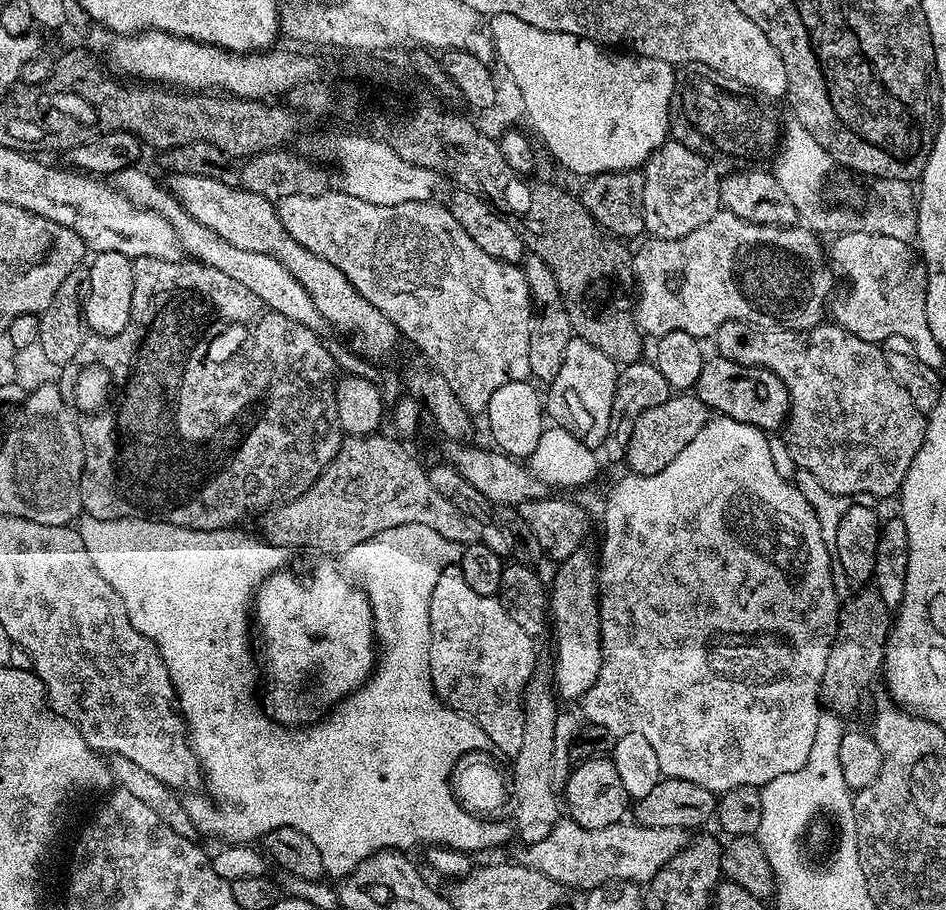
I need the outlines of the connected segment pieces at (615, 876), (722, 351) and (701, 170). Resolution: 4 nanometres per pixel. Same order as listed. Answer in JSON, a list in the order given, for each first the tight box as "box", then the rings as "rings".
[{"box":[522,818,689,890],"rings":[[[564,818],[552,827],[546,838],[523,849],[522,863],[546,874],[546,878],[554,878],[554,882],[568,890],[597,888],[611,880],[631,880],[644,886],[674,854],[681,852],[689,839],[683,828],[643,828],[635,822],[621,822],[602,826],[602,830],[586,830],[571,818]]]},{"box":[714,320,926,498],"rings":[[[741,320],[726,321],[716,331],[714,343],[716,343],[715,351],[719,355],[730,358],[739,364],[765,368],[774,374],[778,374],[778,378],[782,378],[792,403],[788,422],[782,429],[786,450],[790,450],[790,458],[794,458],[797,468],[810,470],[810,474],[814,474],[814,478],[818,478],[818,486],[822,486],[826,491],[839,496],[851,496],[853,498],[872,498],[868,496],[895,497],[899,493],[902,482],[906,478],[906,470],[910,470],[910,462],[914,458],[914,454],[918,454],[918,450],[924,441],[926,416],[925,413],[918,410],[918,406],[914,406],[910,394],[906,394],[906,390],[902,390],[902,386],[896,381],[894,374],[890,374],[890,370],[886,366],[886,358],[880,353],[879,347],[875,343],[862,341],[861,338],[848,333],[846,329],[841,328],[835,322],[822,322],[816,328],[808,328],[804,332],[795,332],[789,328],[758,328],[755,324],[747,324]]]},{"box":[642,138,722,240],"rings":[[[671,138],[665,140],[661,148],[655,148],[651,156],[648,158],[647,164],[643,165],[644,173],[644,189],[642,190],[642,210],[644,211],[644,232],[649,237],[657,240],[673,240],[674,238],[682,238],[686,234],[690,234],[690,230],[698,230],[698,226],[706,226],[706,222],[710,222],[710,218],[714,218],[716,212],[721,211],[722,205],[720,202],[720,182],[721,177],[716,176],[713,161],[707,160],[702,154],[698,154],[695,148],[687,148],[682,142]]]}]

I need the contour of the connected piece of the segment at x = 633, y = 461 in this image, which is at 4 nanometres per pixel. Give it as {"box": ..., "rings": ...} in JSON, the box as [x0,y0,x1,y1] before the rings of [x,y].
{"box":[624,394,710,476],"rings":[[[673,394],[666,402],[650,406],[650,410],[643,412],[634,422],[628,449],[624,451],[627,471],[643,476],[658,474],[658,470],[670,466],[670,462],[674,462],[674,458],[694,442],[694,434],[706,426],[709,418],[710,409],[695,394]]]}

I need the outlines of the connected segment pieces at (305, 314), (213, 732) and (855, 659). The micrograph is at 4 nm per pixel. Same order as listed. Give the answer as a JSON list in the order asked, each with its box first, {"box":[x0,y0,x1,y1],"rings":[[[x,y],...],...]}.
[{"box":[114,166,322,329],"rings":[[[133,166],[116,173],[114,184],[126,199],[132,200],[138,207],[152,209],[162,218],[166,218],[176,231],[183,251],[191,259],[222,270],[222,274],[234,278],[234,282],[242,282],[242,286],[246,286],[250,294],[258,294],[258,298],[262,298],[266,306],[278,310],[278,314],[286,314],[286,318],[307,328],[319,329],[321,327],[322,321],[310,294],[306,294],[302,282],[298,282],[298,278],[294,278],[294,274],[290,274],[290,270],[286,270],[282,262],[270,258],[270,254],[254,254],[254,250],[238,250],[238,246],[230,246],[230,242],[218,238],[214,230],[208,230],[206,226],[202,226],[202,222],[190,218],[190,214],[179,204],[167,187],[163,183],[156,184],[155,178],[150,173],[143,172],[140,166]]]},{"box":[78,514,514,878],"rings":[[[87,514],[81,515],[78,520],[78,531],[82,542],[86,546],[86,550],[91,552],[92,561],[95,568],[102,574],[102,578],[106,578],[106,582],[110,582],[110,586],[114,586],[114,590],[118,594],[118,598],[122,598],[122,606],[126,606],[126,614],[130,618],[130,622],[134,626],[134,630],[138,630],[138,634],[142,634],[149,642],[156,646],[160,652],[162,662],[166,666],[166,670],[172,679],[172,685],[176,691],[176,703],[178,711],[184,717],[186,731],[188,733],[188,742],[192,745],[192,752],[196,755],[197,761],[202,773],[203,783],[208,784],[208,796],[212,800],[203,800],[202,797],[196,796],[192,801],[187,801],[187,808],[190,818],[193,819],[193,824],[196,827],[197,833],[208,836],[217,836],[218,839],[224,840],[220,842],[227,842],[228,844],[242,844],[245,842],[256,842],[263,838],[266,833],[275,828],[293,828],[302,834],[306,834],[306,838],[310,838],[310,842],[314,842],[314,846],[318,846],[318,850],[322,854],[322,866],[325,873],[330,877],[343,878],[343,876],[352,870],[358,862],[362,862],[372,852],[383,852],[385,850],[409,850],[408,848],[416,848],[419,844],[426,844],[425,846],[443,846],[445,848],[453,848],[460,852],[467,854],[475,854],[474,852],[484,852],[487,848],[496,848],[499,844],[504,843],[508,835],[511,837],[514,832],[513,825],[507,819],[499,818],[497,820],[490,820],[476,824],[476,820],[468,820],[468,816],[464,816],[464,812],[460,812],[460,808],[456,808],[456,804],[452,804],[452,800],[448,800],[448,792],[444,792],[444,772],[448,772],[448,764],[452,764],[452,760],[456,760],[456,752],[464,752],[464,748],[492,748],[494,742],[490,742],[490,738],[486,738],[486,734],[482,734],[482,730],[477,724],[468,716],[464,716],[461,712],[453,712],[451,708],[444,707],[436,696],[436,691],[432,689],[432,679],[430,678],[430,598],[434,594],[434,585],[438,582],[439,576],[442,575],[442,570],[459,565],[460,557],[462,555],[461,545],[450,542],[450,538],[442,538],[442,534],[438,534],[438,530],[430,530],[430,526],[422,526],[421,524],[407,524],[406,526],[390,526],[390,530],[382,530],[382,534],[374,534],[374,538],[370,538],[366,542],[362,542],[356,549],[354,549],[354,556],[360,560],[369,560],[372,563],[372,572],[376,575],[376,580],[372,580],[366,584],[366,591],[368,594],[368,603],[372,606],[372,615],[374,617],[374,636],[378,641],[378,659],[374,665],[374,671],[363,685],[356,689],[351,695],[347,695],[340,701],[339,707],[331,714],[325,715],[318,723],[313,726],[279,726],[273,723],[271,717],[266,715],[265,709],[256,705],[256,700],[252,697],[252,691],[257,691],[258,688],[258,674],[252,671],[252,664],[254,668],[254,654],[248,650],[248,624],[250,628],[250,603],[253,601],[254,593],[257,587],[263,582],[265,576],[272,575],[273,572],[281,571],[285,567],[286,556],[288,556],[287,549],[280,548],[276,544],[270,544],[263,538],[255,540],[252,536],[235,536],[235,531],[221,530],[218,532],[195,532],[189,528],[179,528],[173,524],[163,524],[157,520],[99,520]]]},{"box":[820,587,890,718],"rings":[[[861,587],[841,603],[836,637],[832,639],[830,654],[826,658],[826,670],[822,670],[820,683],[820,703],[827,711],[835,712],[841,718],[848,718],[859,706],[868,683],[875,676],[877,679],[881,671],[884,663],[884,645],[888,643],[889,631],[890,609],[882,602],[875,587]]]}]

